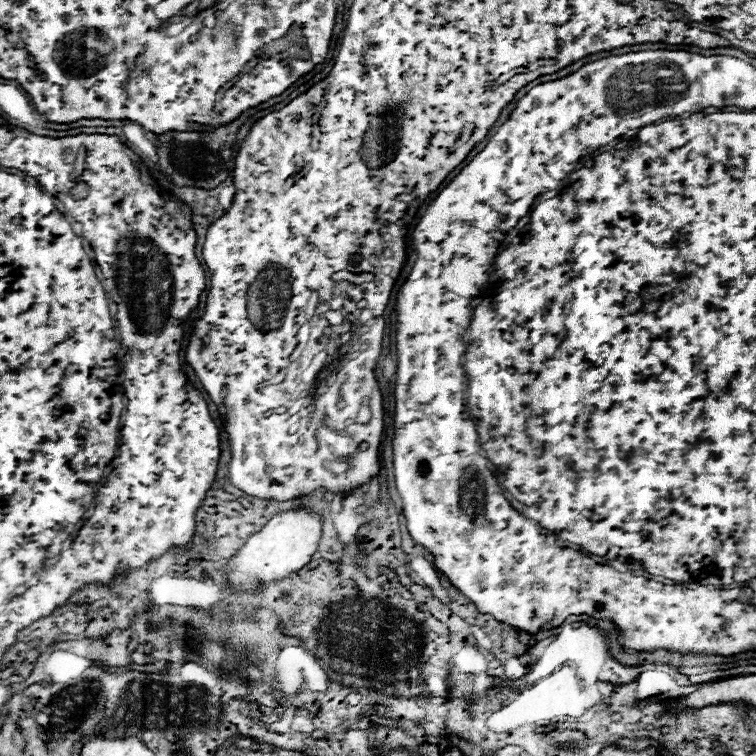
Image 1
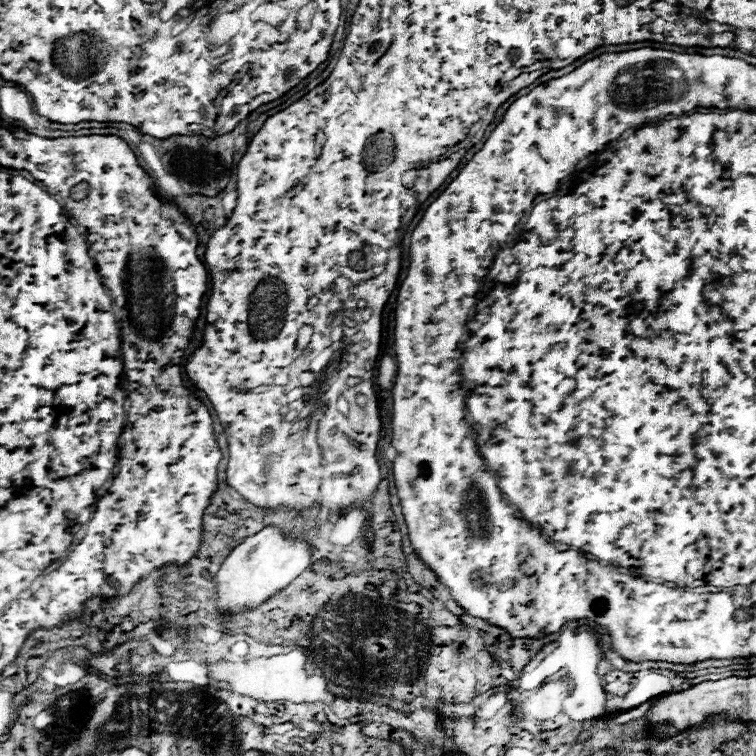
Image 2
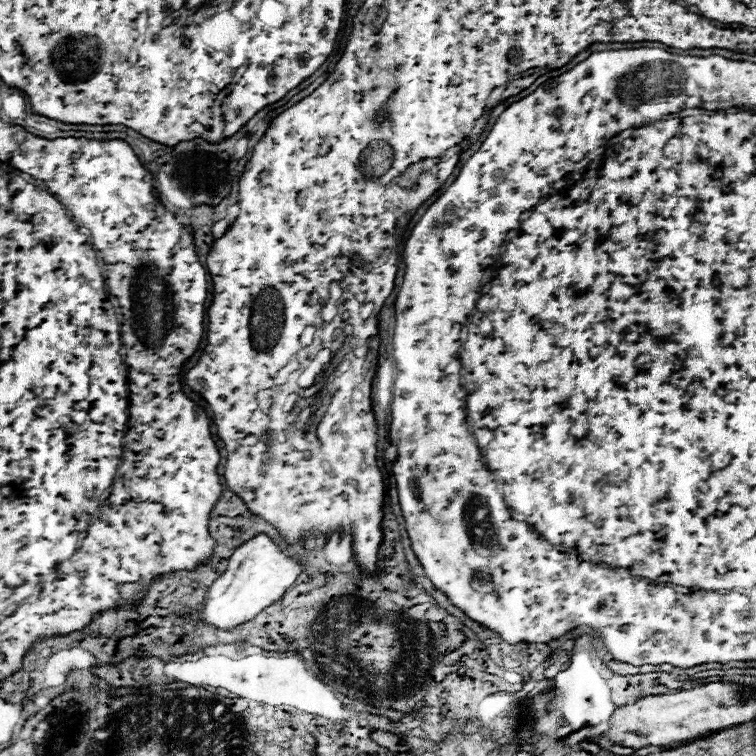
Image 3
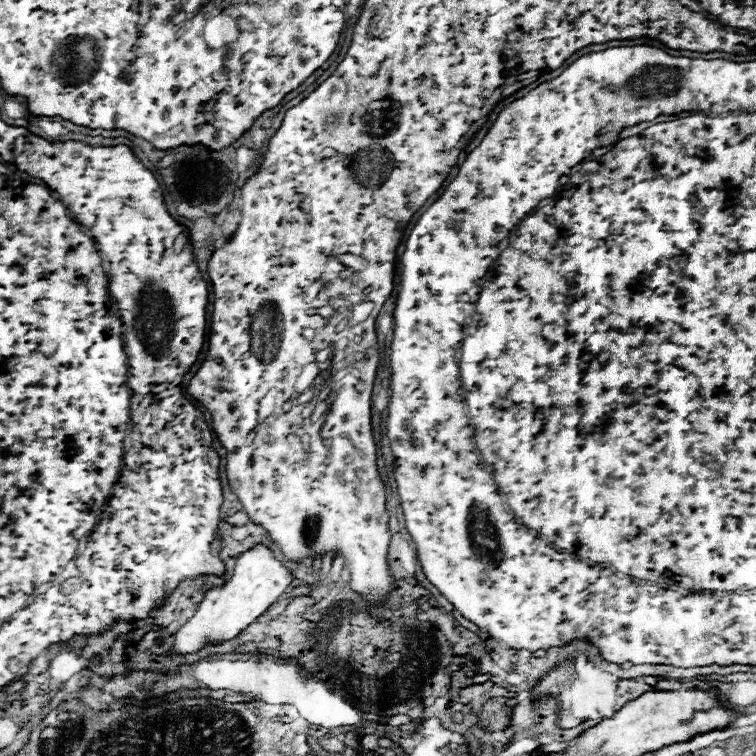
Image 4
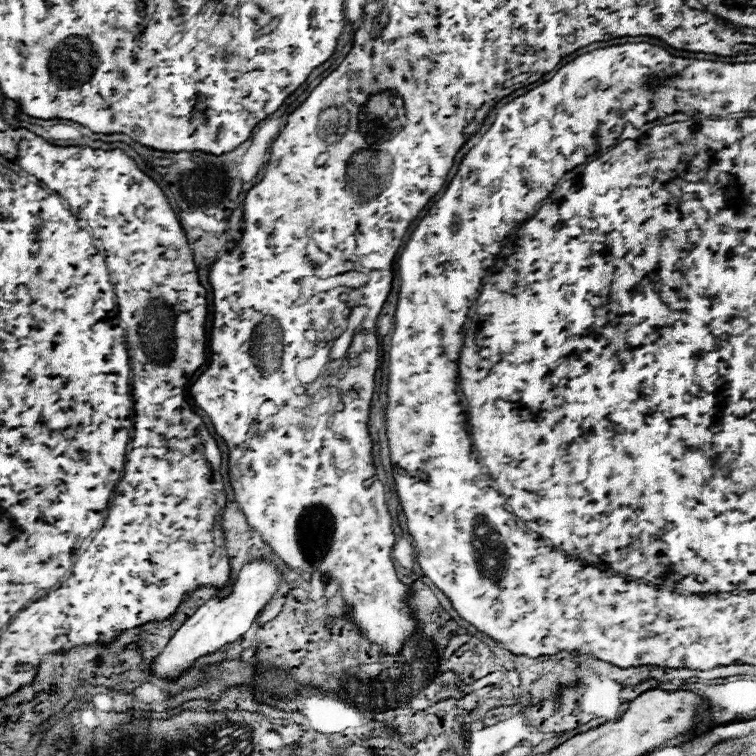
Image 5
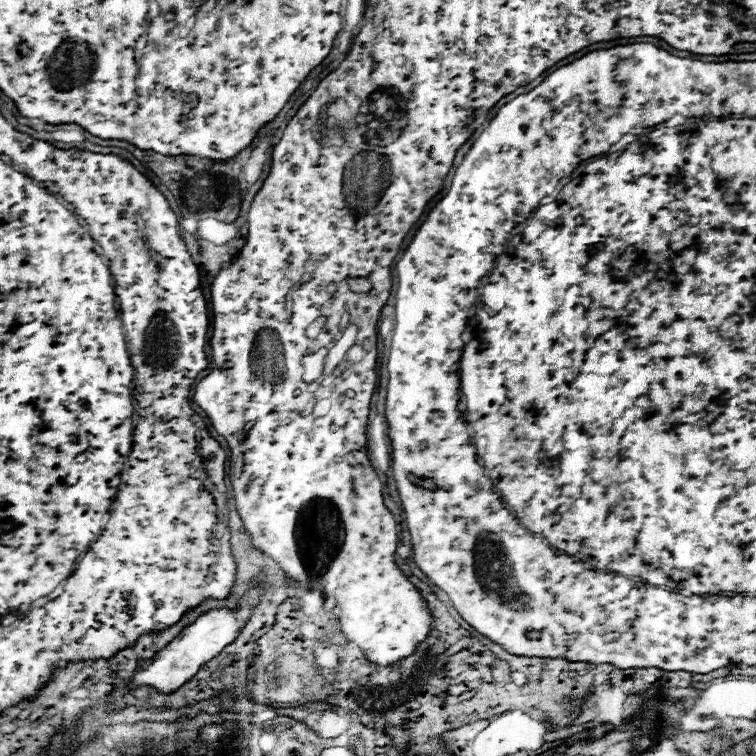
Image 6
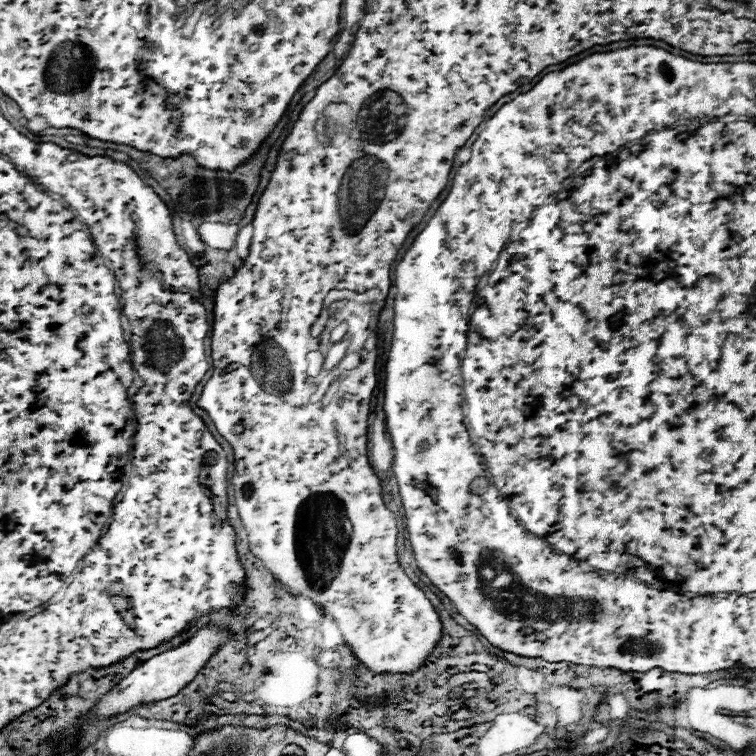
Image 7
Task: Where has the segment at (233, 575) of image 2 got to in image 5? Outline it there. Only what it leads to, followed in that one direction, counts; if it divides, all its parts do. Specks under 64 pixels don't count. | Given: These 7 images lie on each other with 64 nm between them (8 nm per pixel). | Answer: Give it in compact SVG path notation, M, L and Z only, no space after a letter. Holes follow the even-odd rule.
M248 562L236 584L232 596L224 600L208 600L204 606L198 608L194 616L190 616L182 628L172 636L168 646L160 652L160 656L152 664L152 672L156 678L162 680L176 680L182 676L184 670L188 670L200 656L212 654L220 650L222 646L238 640L252 624L252 620L258 616L258 612L268 604L268 600L276 594L280 584L280 574L276 572L276 566L270 562Z

